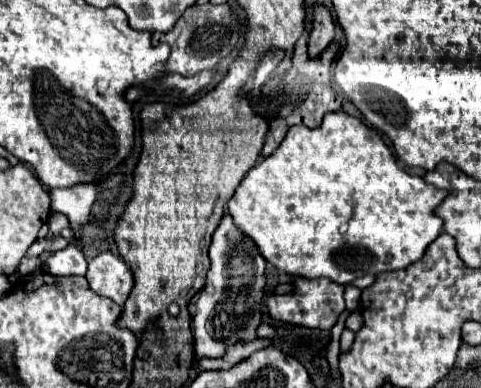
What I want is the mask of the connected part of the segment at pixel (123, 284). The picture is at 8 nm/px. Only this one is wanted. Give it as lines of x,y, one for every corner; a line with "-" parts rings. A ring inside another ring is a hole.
102,251
96,257
88,259
86,279
94,293
112,299
118,305
126,301
134,283
130,267
112,251

